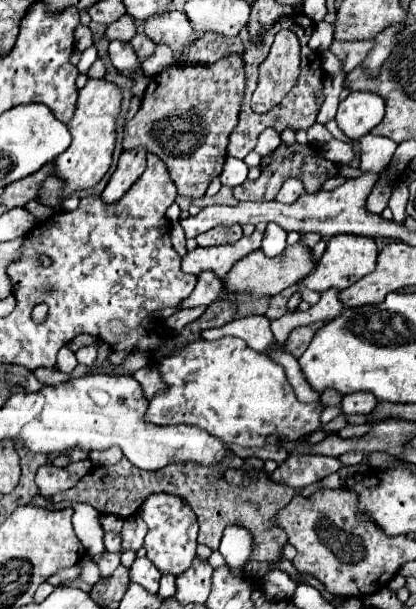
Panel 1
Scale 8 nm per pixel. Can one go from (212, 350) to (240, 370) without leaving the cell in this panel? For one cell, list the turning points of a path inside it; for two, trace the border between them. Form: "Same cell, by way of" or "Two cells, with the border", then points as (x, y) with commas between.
Same cell, by way of (223, 363)

